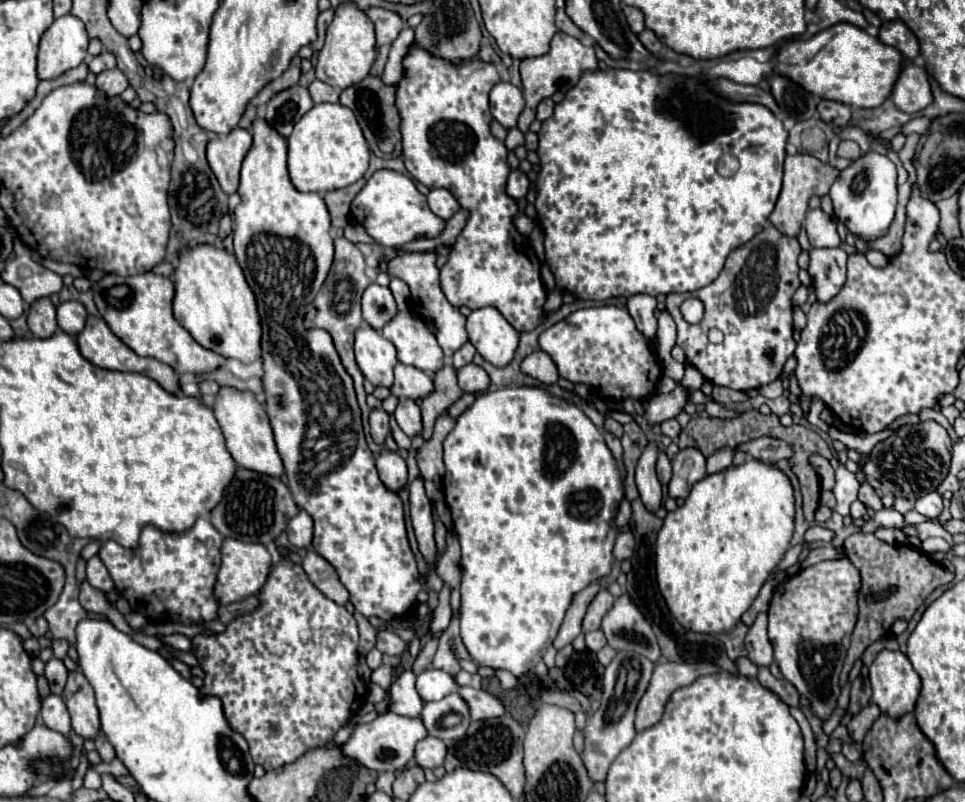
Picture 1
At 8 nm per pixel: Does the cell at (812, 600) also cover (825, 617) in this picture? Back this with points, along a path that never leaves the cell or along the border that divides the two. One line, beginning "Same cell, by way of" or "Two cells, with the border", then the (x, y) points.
Same cell, by way of (821, 606)

